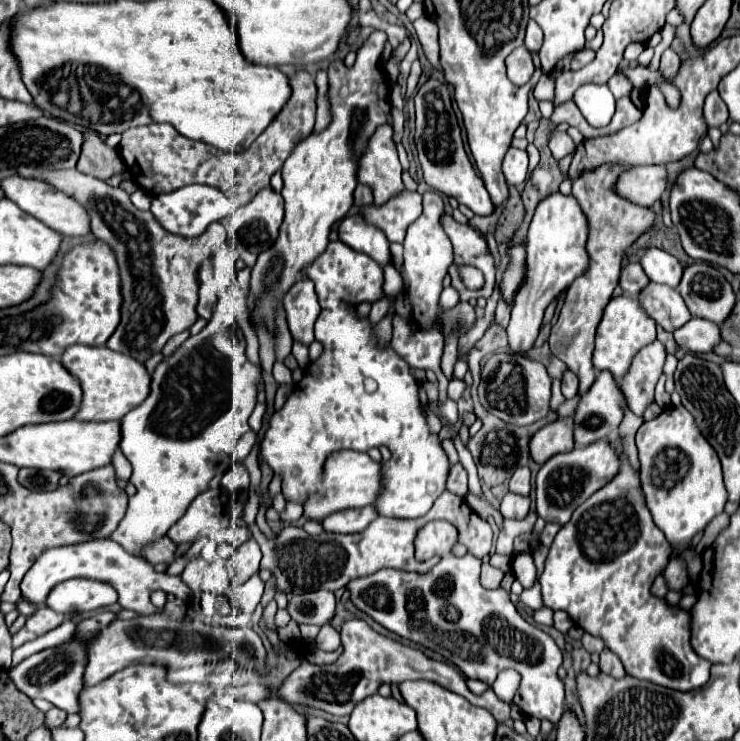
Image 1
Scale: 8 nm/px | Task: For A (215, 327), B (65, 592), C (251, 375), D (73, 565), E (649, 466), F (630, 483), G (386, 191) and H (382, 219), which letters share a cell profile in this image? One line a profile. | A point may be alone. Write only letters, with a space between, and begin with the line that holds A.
A C
B
D
E
F
G
H

